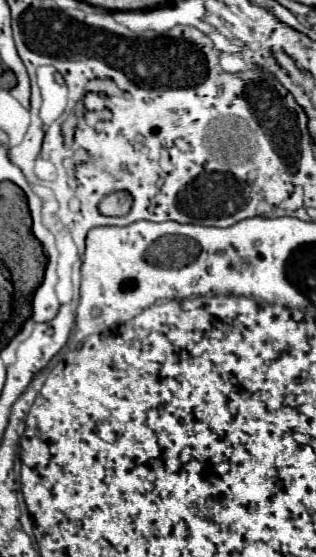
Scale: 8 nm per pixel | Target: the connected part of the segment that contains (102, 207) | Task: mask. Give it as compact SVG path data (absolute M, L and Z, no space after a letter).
M115 191L113 195L107 195L99 203L99 211L103 215L127 215L131 205L133 205L133 197L127 191Z

